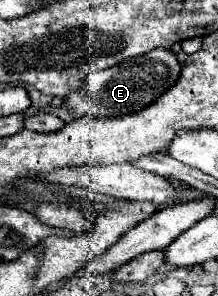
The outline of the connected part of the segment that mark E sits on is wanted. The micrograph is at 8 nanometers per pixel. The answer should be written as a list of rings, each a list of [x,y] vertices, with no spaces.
[[[156,48],[144,56],[126,60],[118,66],[112,66],[102,72],[88,74],[80,86],[80,90],[70,92],[64,98],[64,108],[78,118],[92,116],[92,118],[116,118],[124,114],[134,114],[144,108],[148,108],[152,102],[156,102],[166,90],[170,90],[178,76],[182,66],[178,64],[174,52]]]

